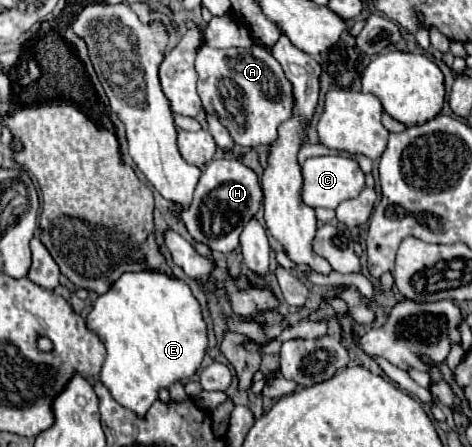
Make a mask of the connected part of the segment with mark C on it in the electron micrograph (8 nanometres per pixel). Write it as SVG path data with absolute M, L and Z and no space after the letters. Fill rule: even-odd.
M325 155L325 157L313 157L303 163L303 191L301 201L309 207L327 207L335 209L341 201L353 199L361 193L365 187L365 177L359 165L353 159L339 157L339 155Z

